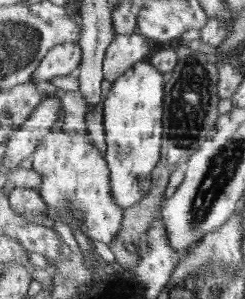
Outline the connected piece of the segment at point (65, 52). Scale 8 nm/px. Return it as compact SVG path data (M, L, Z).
M62 43L53 47L39 68L33 74L38 81L52 81L56 77L70 75L83 62L83 49L80 43Z

